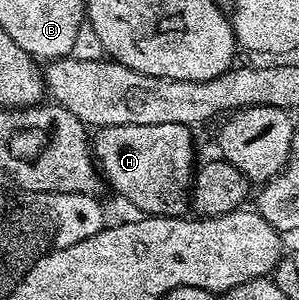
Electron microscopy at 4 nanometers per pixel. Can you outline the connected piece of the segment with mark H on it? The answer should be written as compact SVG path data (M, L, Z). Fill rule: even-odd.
M162 122L158 126L127 124L102 128L94 136L94 159L107 187L109 184L122 199L141 208L141 213L178 216L189 203L197 163L192 132L189 125L174 122Z

